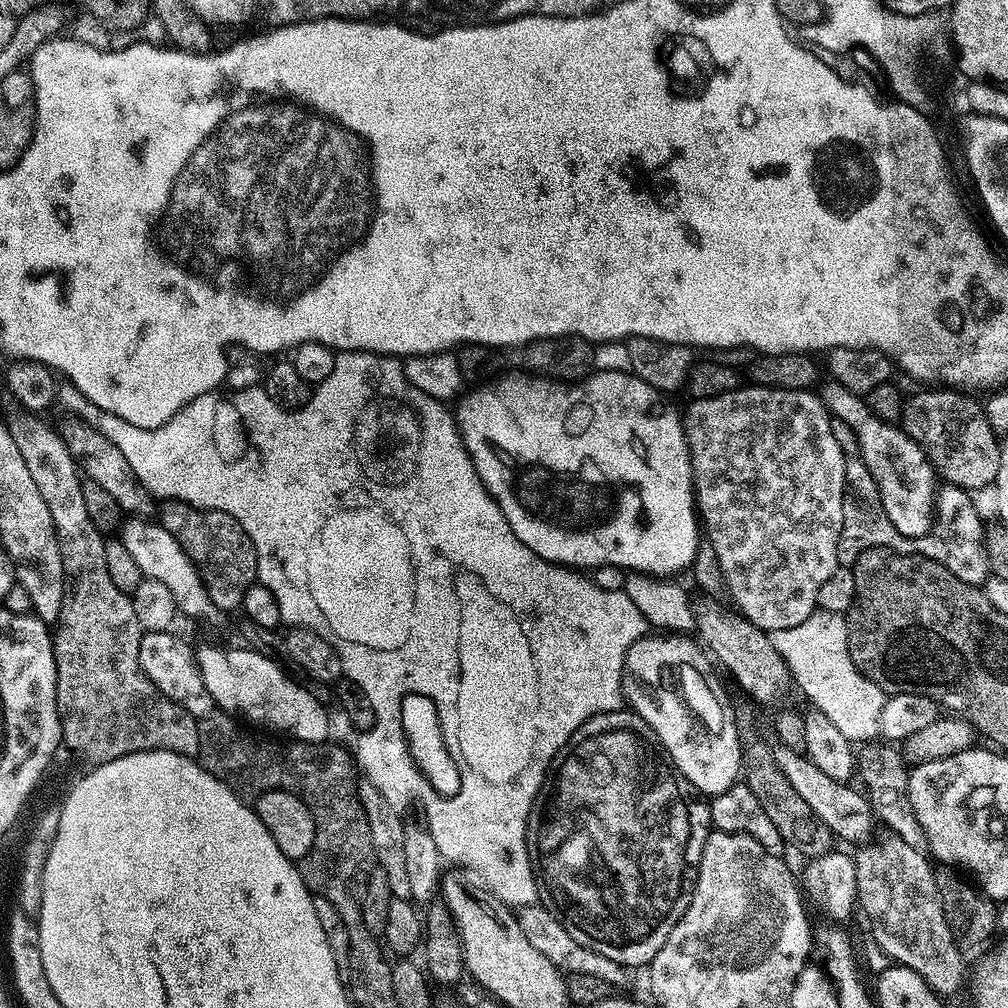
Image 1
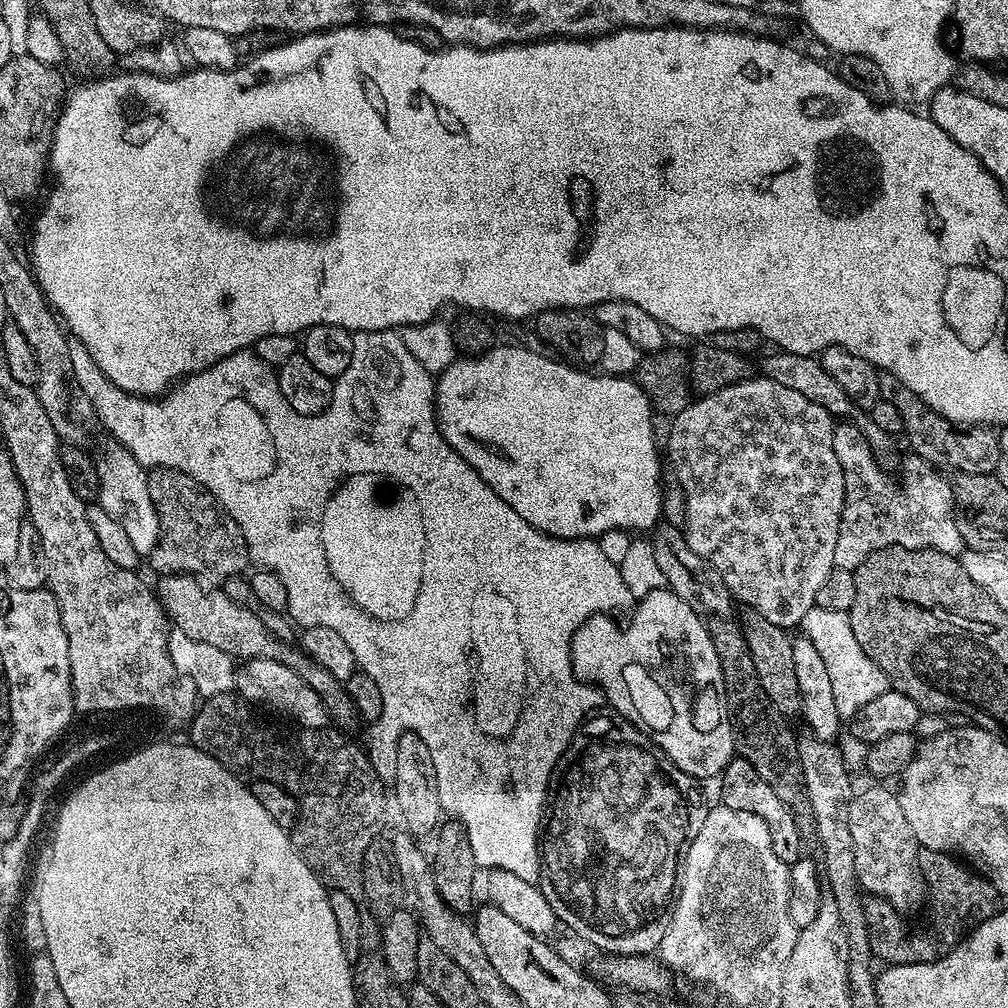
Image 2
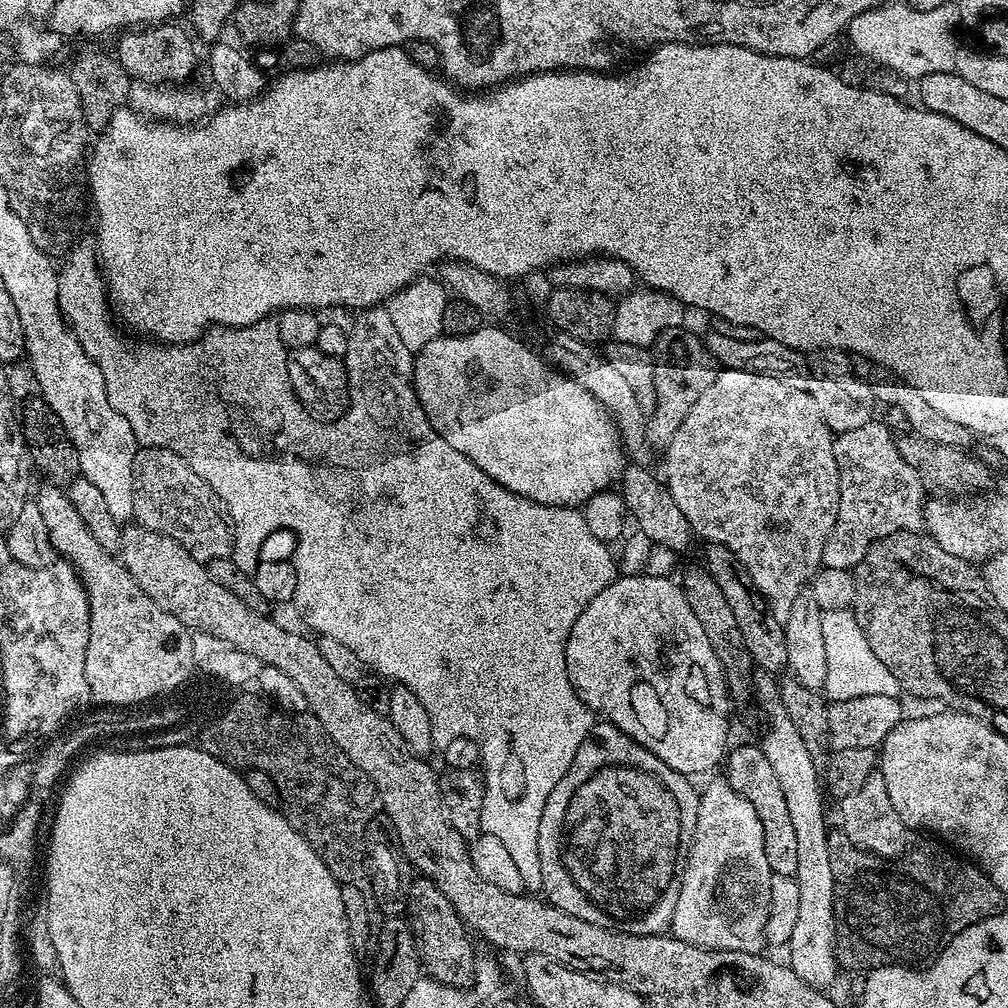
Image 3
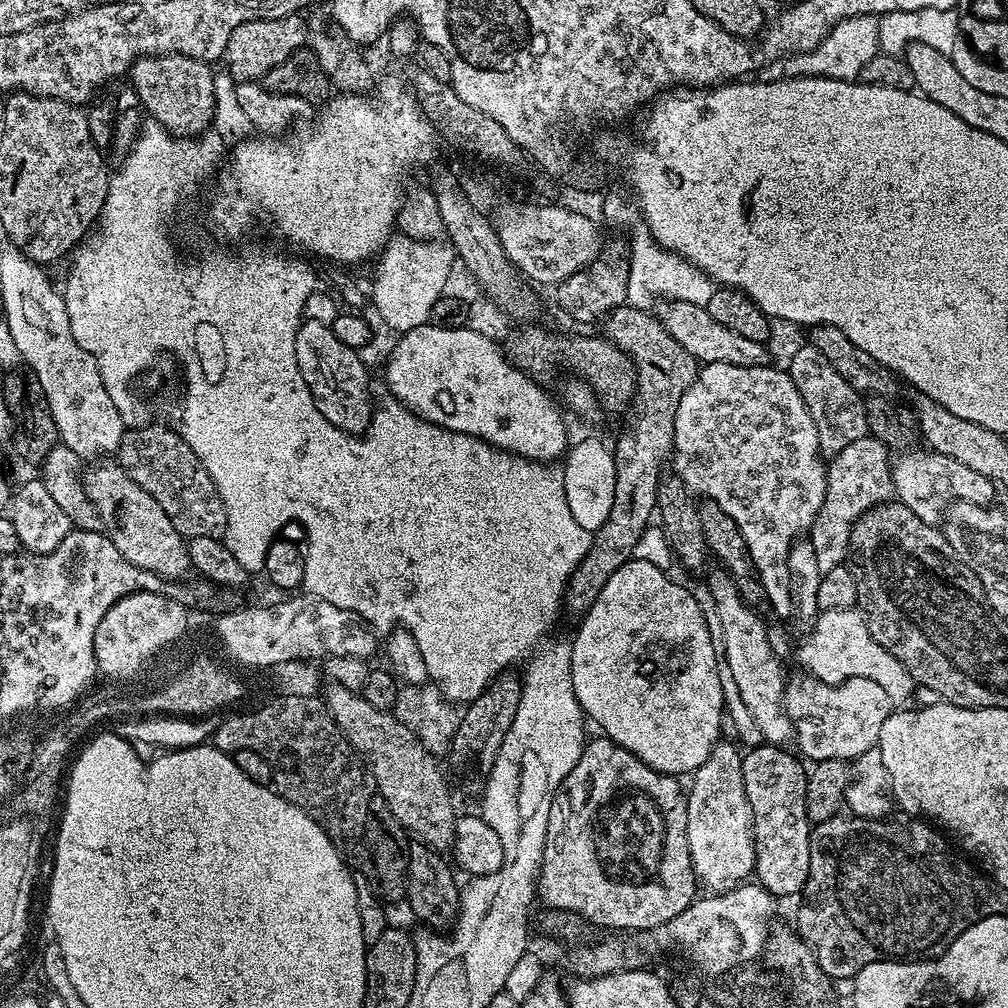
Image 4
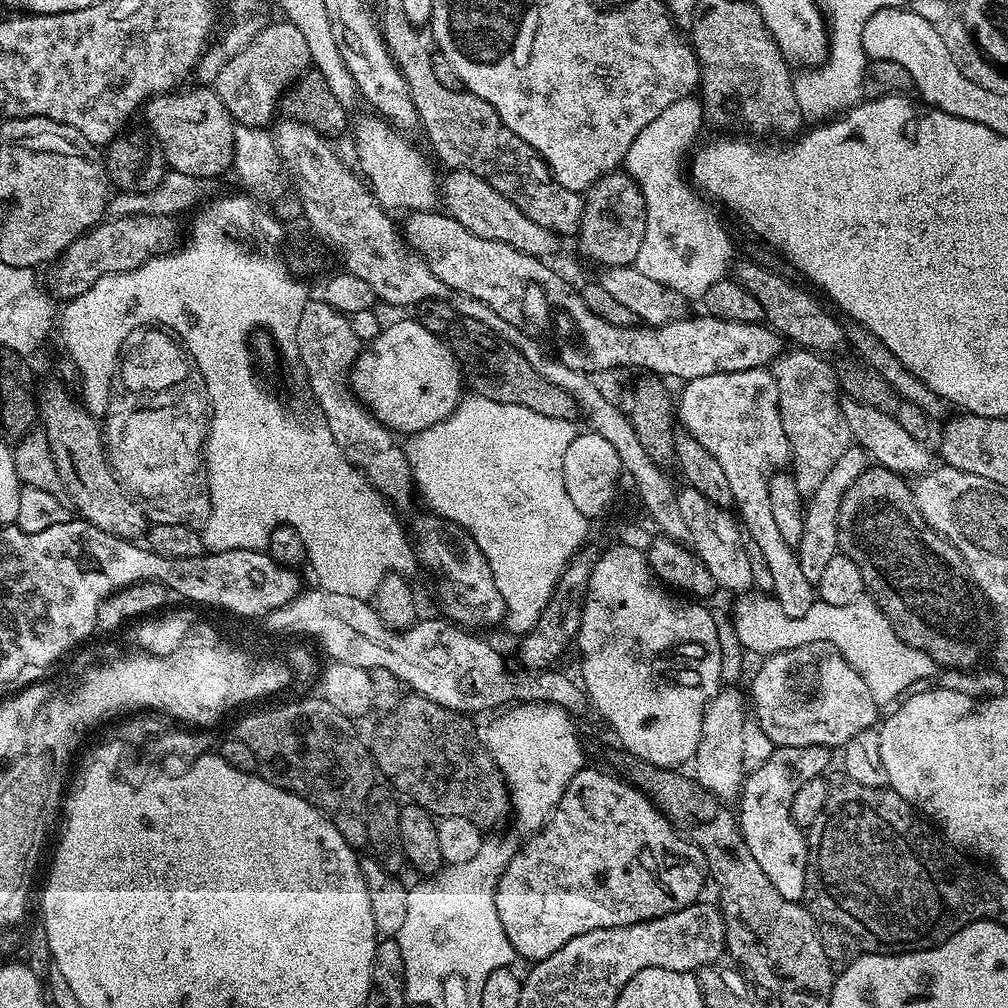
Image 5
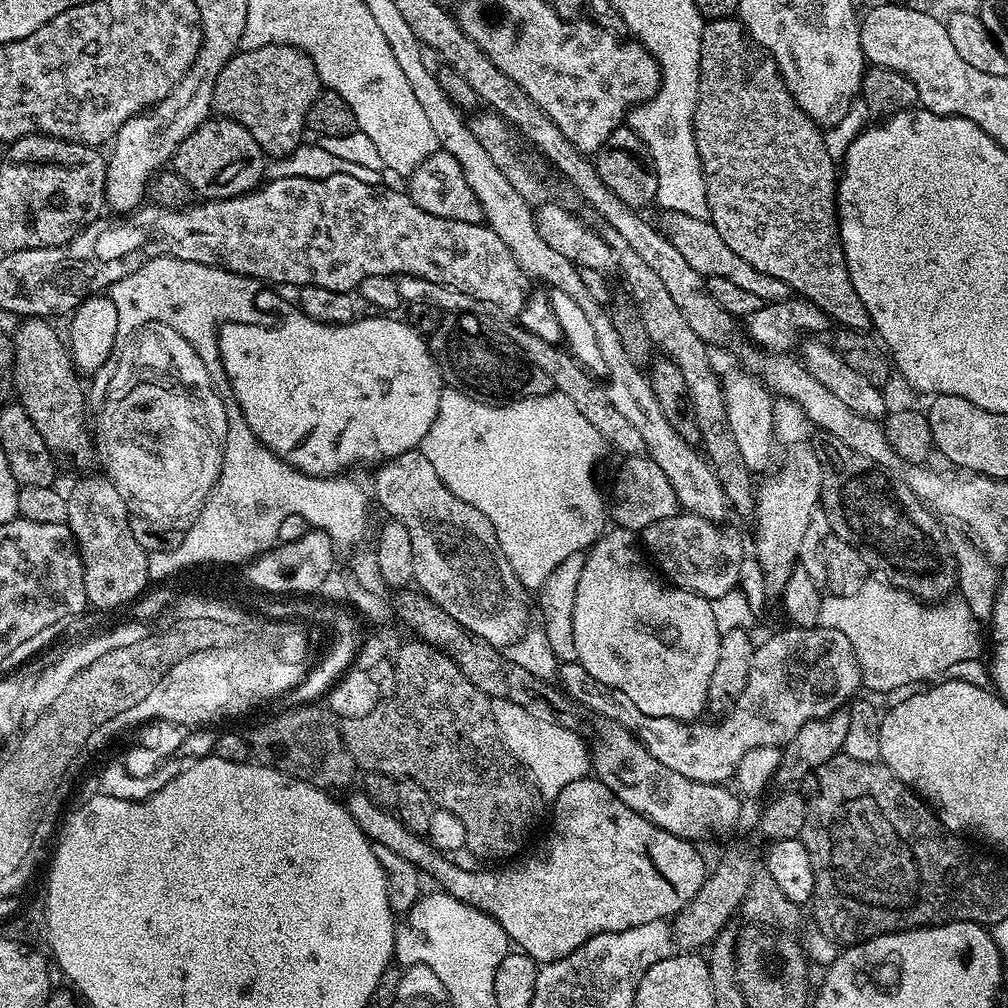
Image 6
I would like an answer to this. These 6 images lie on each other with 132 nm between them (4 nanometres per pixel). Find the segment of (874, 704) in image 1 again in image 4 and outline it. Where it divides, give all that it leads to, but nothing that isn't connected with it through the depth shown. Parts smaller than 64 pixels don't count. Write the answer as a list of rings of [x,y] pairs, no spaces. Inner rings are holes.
[[[859,607],[850,610],[826,610],[816,617],[815,624],[811,625],[808,641],[799,645],[800,664],[805,673],[827,684],[844,684],[850,678],[870,678],[886,690],[892,699],[893,705],[900,706],[903,700],[912,696],[914,681],[908,668],[894,654],[890,654],[874,638],[868,629],[868,621]]]

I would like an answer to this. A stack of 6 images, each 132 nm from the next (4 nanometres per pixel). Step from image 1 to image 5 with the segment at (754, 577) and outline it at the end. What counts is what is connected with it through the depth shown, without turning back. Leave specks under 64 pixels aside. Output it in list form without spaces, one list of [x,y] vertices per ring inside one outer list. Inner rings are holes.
[[[767,367],[738,370],[732,373],[709,374],[706,377],[694,378],[683,385],[678,392],[678,420],[683,431],[689,432],[698,442],[710,452],[710,458],[722,466],[726,479],[730,481],[730,494],[735,511],[738,513],[739,523],[746,533],[747,539],[758,542],[763,557],[774,578],[774,588],[771,595],[776,597],[778,606],[790,618],[802,618],[806,610],[815,604],[818,596],[814,586],[806,582],[802,575],[800,556],[788,545],[782,534],[778,534],[778,526],[774,523],[774,513],[770,511],[770,490],[768,477],[777,470],[789,467],[792,459],[792,447],[786,438],[786,430],[782,426],[782,414],[778,406],[778,386]]]

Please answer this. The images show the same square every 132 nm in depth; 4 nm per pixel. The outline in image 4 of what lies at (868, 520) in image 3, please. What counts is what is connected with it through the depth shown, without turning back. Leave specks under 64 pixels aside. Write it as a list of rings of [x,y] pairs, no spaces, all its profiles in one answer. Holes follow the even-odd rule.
[[[872,436],[850,442],[846,450],[827,461],[826,467],[826,498],[822,498],[822,510],[818,510],[818,518],[814,518],[810,529],[810,539],[821,574],[841,567],[849,559],[848,543],[854,522],[858,522],[858,518],[862,518],[862,514],[866,514],[866,510],[874,505],[889,503],[895,493],[890,449]]]

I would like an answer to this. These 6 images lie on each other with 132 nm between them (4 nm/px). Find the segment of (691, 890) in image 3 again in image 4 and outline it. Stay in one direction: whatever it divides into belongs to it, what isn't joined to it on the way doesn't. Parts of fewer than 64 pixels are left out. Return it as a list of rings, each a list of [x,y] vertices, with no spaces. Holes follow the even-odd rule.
[[[717,742],[706,762],[691,773],[692,789],[687,789],[688,813],[686,838],[690,846],[692,869],[697,881],[709,893],[731,892],[753,875],[756,867],[756,847],[752,837],[752,811],[746,798],[742,778],[744,757],[735,743]]]

